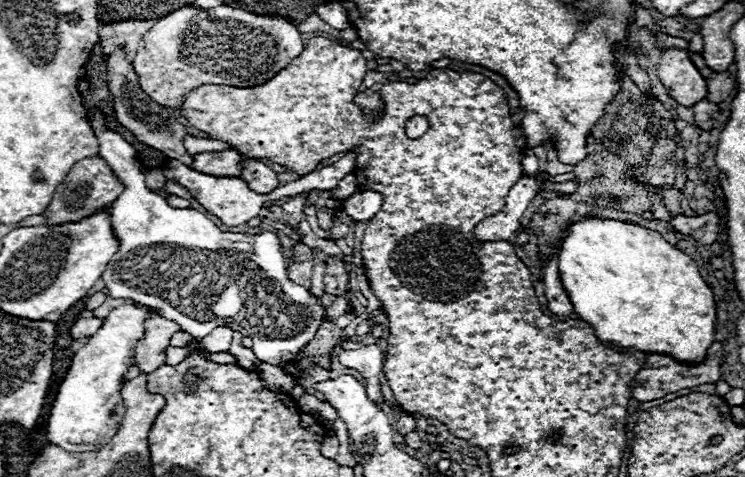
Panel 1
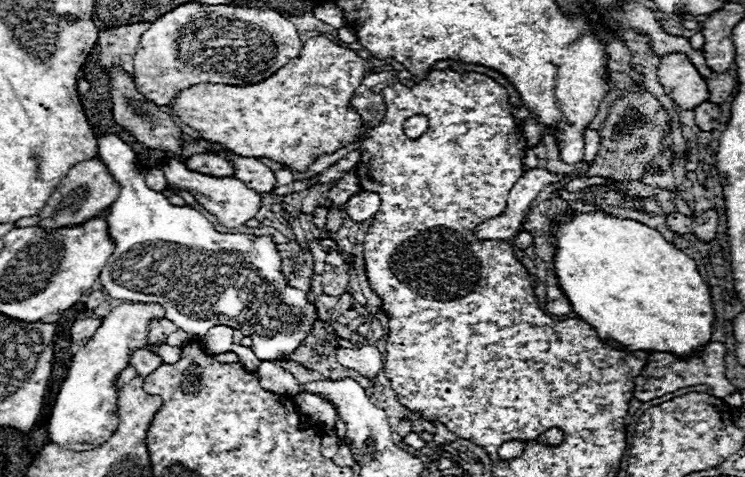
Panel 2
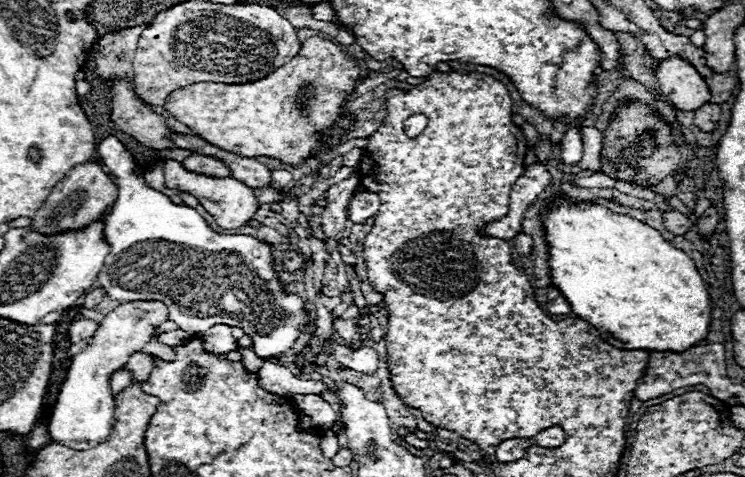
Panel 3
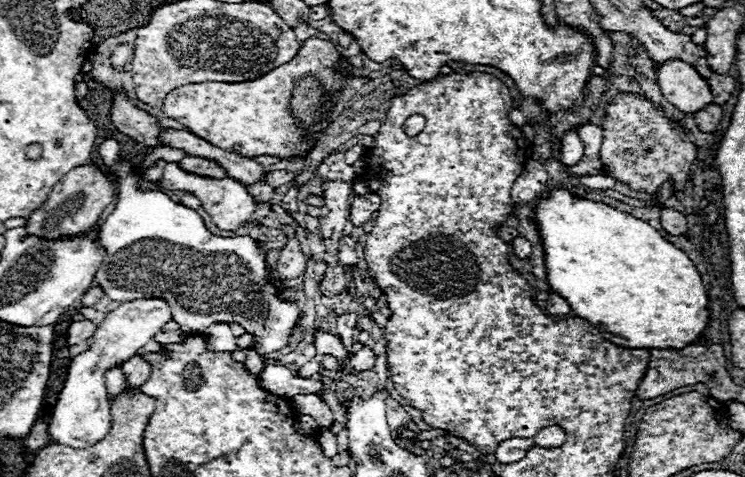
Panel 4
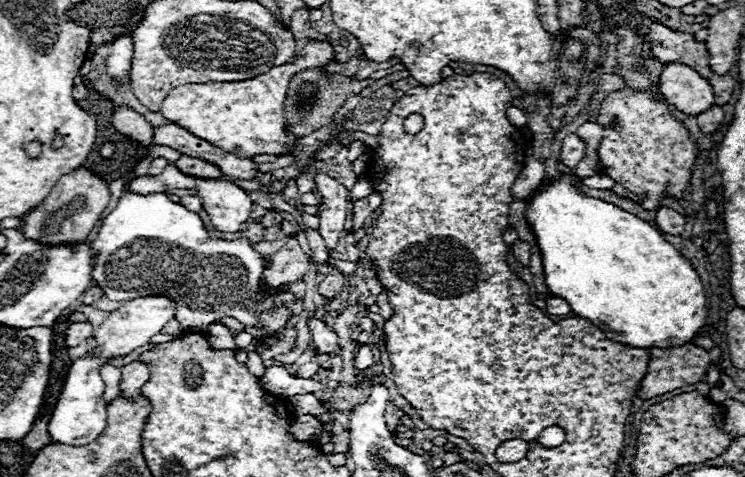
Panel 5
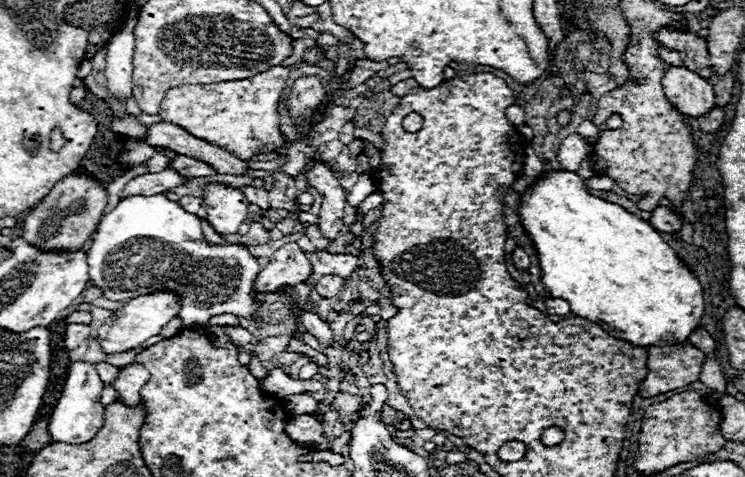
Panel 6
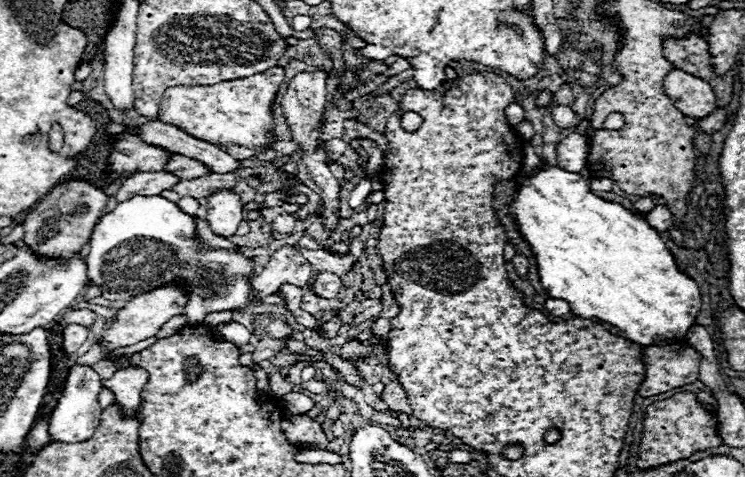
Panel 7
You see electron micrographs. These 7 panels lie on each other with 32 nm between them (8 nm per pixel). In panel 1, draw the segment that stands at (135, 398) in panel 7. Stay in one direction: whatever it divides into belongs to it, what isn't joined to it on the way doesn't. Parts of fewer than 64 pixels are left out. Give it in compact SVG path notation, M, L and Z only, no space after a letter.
M156 314L146 320L146 334L140 340L140 346L136 346L136 356L134 356L134 364L140 368L142 374L150 374L164 364L162 350L168 346L170 336L178 330L180 326L176 322Z

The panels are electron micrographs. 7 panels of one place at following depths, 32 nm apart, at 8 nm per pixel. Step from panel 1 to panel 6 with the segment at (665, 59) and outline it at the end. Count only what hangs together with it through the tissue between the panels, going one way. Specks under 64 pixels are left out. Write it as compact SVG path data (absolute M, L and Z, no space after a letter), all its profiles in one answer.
M670 66L662 78L662 90L674 108L686 116L698 118L716 108L712 86L686 68Z

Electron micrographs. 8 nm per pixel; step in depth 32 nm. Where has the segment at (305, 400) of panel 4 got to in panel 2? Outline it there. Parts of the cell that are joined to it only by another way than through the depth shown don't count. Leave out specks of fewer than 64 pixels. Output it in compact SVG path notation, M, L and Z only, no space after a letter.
M296 394L294 404L300 412L300 416L310 416L314 424L324 424L334 428L336 420L338 420L338 412L334 410L334 406L330 402L326 402L324 398L316 396L316 394Z

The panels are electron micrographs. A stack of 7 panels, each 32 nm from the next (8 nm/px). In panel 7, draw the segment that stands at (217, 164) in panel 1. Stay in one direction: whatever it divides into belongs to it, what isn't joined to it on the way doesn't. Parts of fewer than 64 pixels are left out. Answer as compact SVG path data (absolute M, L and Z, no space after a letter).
M180 154L170 156L170 160L166 162L164 170L176 172L176 178L178 178L178 180L192 180L192 178L200 178L200 176L212 172L212 170L206 168L202 162L192 160L192 158L188 158L188 156L180 156Z

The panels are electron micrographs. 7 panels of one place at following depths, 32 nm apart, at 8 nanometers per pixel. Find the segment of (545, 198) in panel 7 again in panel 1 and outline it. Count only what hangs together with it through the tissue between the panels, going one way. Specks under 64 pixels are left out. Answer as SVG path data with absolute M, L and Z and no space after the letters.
M582 216L564 230L558 272L574 304L574 312L592 324L602 344L614 342L610 346L626 348L628 352L656 352L670 354L682 362L700 362L704 360L706 348L714 342L716 306L712 290L700 276L694 260L668 244L656 230L612 218Z

